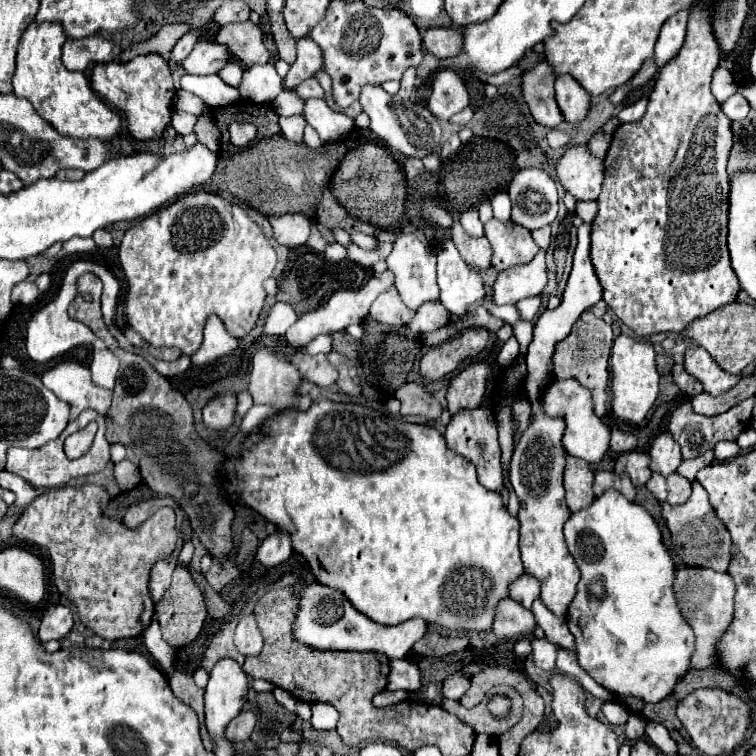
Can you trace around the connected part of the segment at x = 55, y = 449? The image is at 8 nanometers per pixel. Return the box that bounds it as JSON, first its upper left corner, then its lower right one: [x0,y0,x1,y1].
[6,410,110,488]

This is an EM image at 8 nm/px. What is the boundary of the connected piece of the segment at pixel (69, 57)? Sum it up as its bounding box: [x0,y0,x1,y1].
[62,36,120,72]

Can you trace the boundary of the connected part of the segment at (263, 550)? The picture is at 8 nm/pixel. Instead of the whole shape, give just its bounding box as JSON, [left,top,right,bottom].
[256,530,292,566]

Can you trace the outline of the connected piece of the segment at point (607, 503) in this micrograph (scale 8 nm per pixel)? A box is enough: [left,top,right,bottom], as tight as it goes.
[564,488,694,702]

